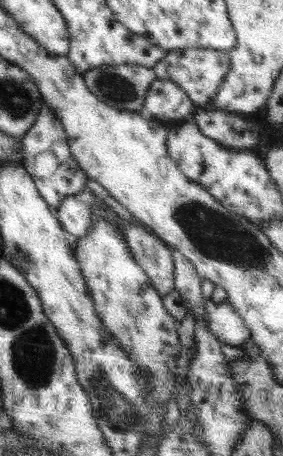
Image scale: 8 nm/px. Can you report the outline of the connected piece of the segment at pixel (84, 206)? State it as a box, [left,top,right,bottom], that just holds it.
[55,190,100,238]

